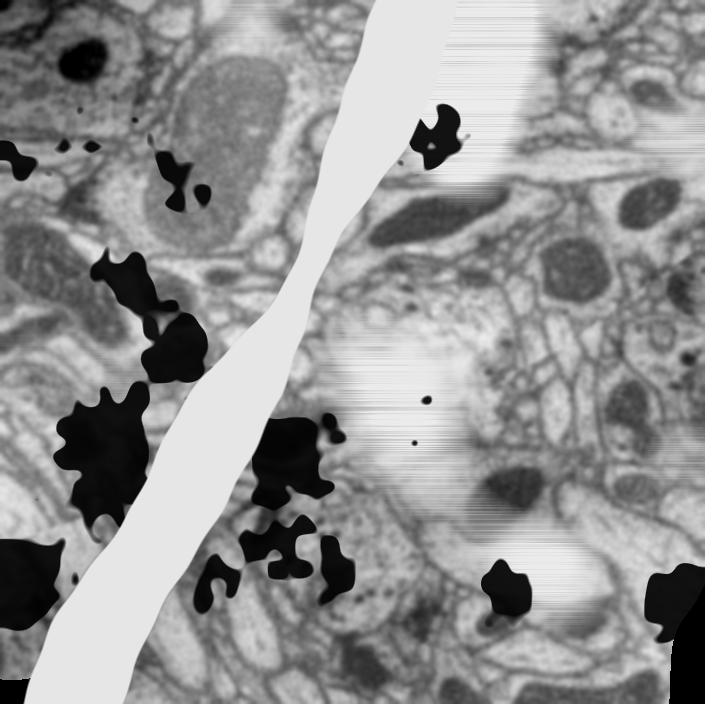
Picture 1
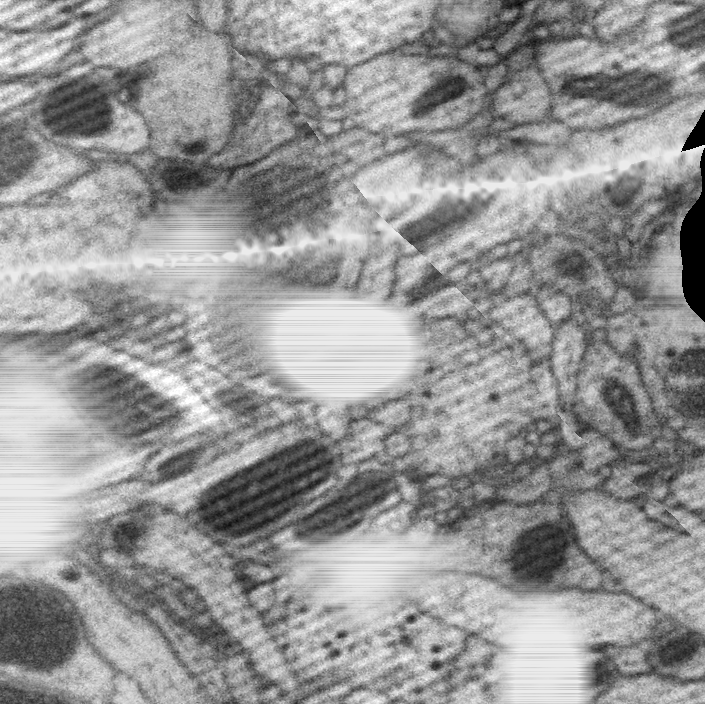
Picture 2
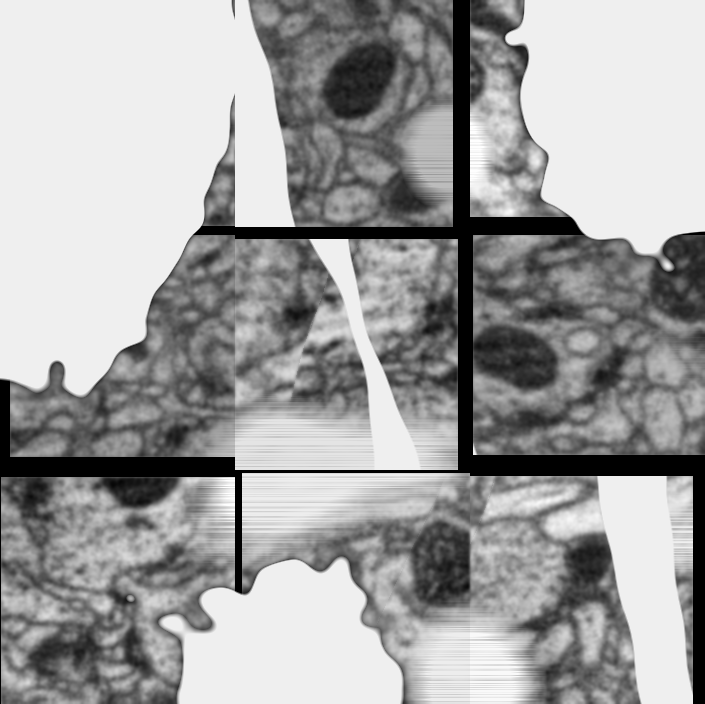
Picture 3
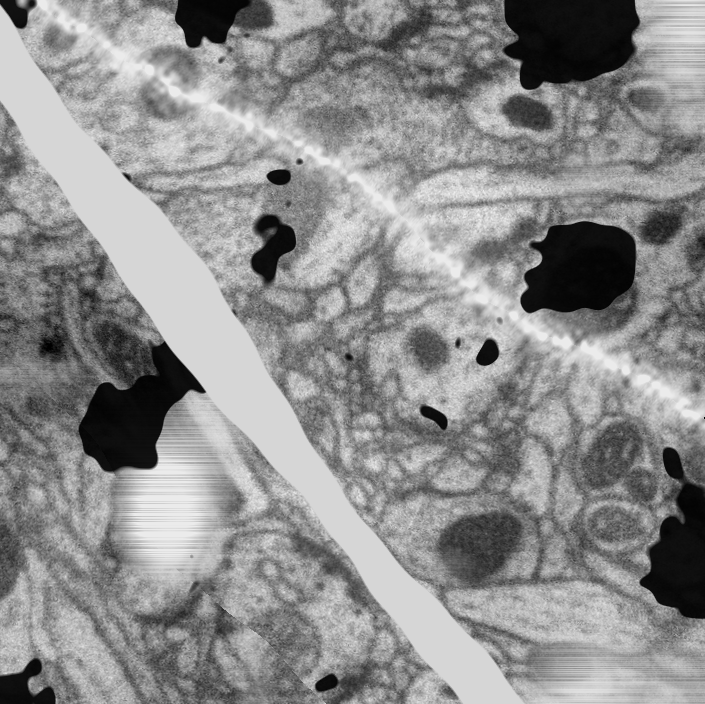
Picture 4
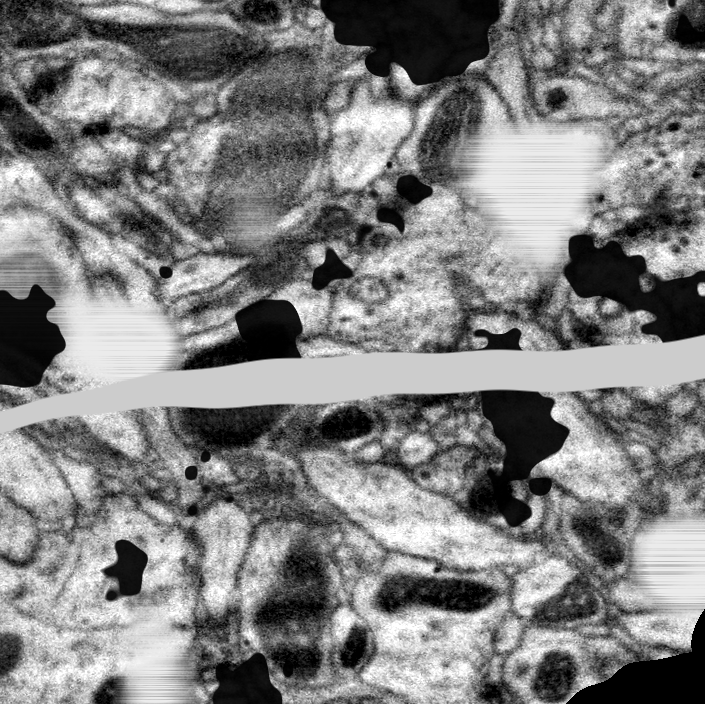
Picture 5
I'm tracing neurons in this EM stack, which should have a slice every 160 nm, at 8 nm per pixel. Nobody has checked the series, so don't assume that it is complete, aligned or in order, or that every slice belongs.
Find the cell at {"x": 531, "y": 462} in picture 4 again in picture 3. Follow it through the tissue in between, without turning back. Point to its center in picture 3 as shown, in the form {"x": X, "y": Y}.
{"x": 410, "y": 32}

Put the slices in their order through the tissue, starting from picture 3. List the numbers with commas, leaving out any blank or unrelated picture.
3, 4, 1, 2, 5

